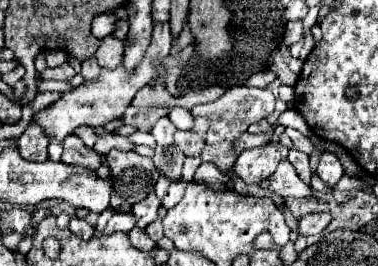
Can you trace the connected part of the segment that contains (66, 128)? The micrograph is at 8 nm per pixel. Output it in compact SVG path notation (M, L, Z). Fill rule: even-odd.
M169 21L165 23L153 23L153 35L151 35L151 43L143 55L143 61L133 69L133 73L125 71L123 63L115 69L101 69L99 77L93 81L85 81L83 85L61 93L61 97L51 103L49 107L41 109L39 113L35 113L35 117L31 119L33 123L37 123L43 129L43 135L49 141L55 141L55 137L67 137L71 135L77 127L81 125L89 125L89 127L97 127L97 125L107 125L115 119L121 119L125 109L131 105L135 93L147 85L157 73L157 65L163 63L163 59L169 55L171 49L171 25Z

